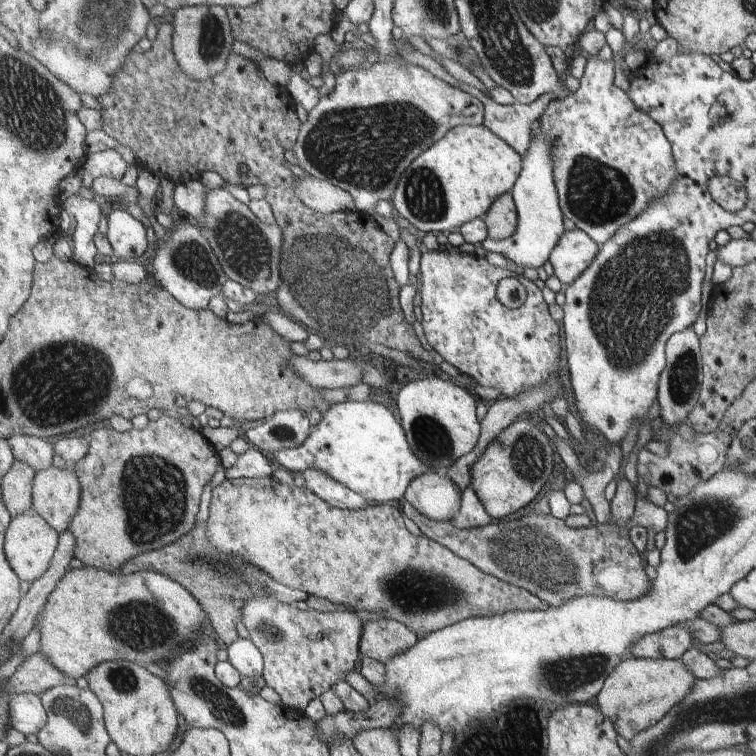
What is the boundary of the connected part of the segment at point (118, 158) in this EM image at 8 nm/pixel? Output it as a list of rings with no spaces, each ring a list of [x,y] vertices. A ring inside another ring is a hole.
[[[107,148],[107,150],[101,150],[101,152],[86,154],[82,168],[92,178],[106,176],[121,180],[127,172],[127,166],[129,165],[117,150]]]

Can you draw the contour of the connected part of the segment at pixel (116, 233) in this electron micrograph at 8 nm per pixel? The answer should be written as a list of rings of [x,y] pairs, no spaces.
[[[125,208],[112,211],[107,218],[107,224],[105,235],[113,248],[114,258],[137,260],[147,252],[147,228]]]

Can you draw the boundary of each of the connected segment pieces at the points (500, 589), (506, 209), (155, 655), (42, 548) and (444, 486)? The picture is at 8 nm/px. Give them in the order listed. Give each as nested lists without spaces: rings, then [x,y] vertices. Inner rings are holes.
[[[227,475],[227,476],[226,476],[226,478],[225,478],[225,479],[224,479],[224,480],[223,480],[223,482],[221,482],[221,483],[220,483],[220,484],[219,484],[219,485],[217,485],[217,486],[216,486],[216,487],[215,487],[215,488],[214,488],[214,489],[213,489],[213,490],[212,490],[212,492],[211,492],[211,493],[212,493],[212,502],[211,502],[211,503],[210,503],[210,507],[209,507],[209,518],[208,518],[208,520],[207,520],[207,521],[208,521],[208,530],[207,530],[207,532],[208,532],[208,539],[209,539],[209,540],[210,540],[210,541],[211,541],[211,542],[212,542],[212,545],[213,545],[213,546],[214,546],[214,547],[215,547],[215,548],[216,548],[216,549],[217,549],[217,550],[219,550],[219,551],[221,551],[221,552],[222,552],[222,553],[223,553],[223,554],[225,554],[225,555],[235,555],[235,556],[238,556],[238,557],[242,557],[242,559],[243,559],[243,560],[246,560],[246,561],[249,561],[249,562],[250,562],[250,563],[251,563],[251,564],[254,564],[254,565],[255,565],[255,564],[257,564],[257,568],[261,568],[261,570],[265,570],[265,572],[269,572],[269,576],[271,576],[271,578],[275,578],[275,580],[279,580],[279,582],[283,582],[283,584],[287,584],[287,586],[291,586],[291,588],[299,588],[299,590],[305,590],[305,592],[307,592],[307,594],[313,594],[313,595],[315,595],[315,596],[317,596],[317,597],[323,597],[323,598],[326,598],[326,599],[328,599],[328,600],[329,600],[329,601],[330,601],[330,602],[331,602],[331,603],[333,603],[333,604],[335,604],[335,605],[336,605],[336,607],[337,607],[337,608],[347,608],[347,609],[351,609],[351,610],[355,610],[355,611],[357,611],[357,612],[358,612],[358,613],[360,613],[360,614],[362,614],[362,613],[364,613],[364,614],[367,614],[367,615],[376,615],[376,613],[379,613],[379,614],[382,614],[382,615],[384,615],[384,616],[385,616],[385,617],[386,617],[386,618],[387,618],[387,619],[389,619],[389,618],[392,618],[392,619],[393,619],[393,620],[398,620],[398,621],[399,621],[399,622],[400,622],[400,623],[401,623],[401,624],[405,624],[405,626],[408,626],[408,627],[409,627],[409,628],[410,628],[410,629],[412,629],[412,630],[413,630],[413,631],[415,631],[415,632],[416,632],[416,633],[417,633],[417,634],[418,634],[418,636],[419,636],[419,638],[423,638],[423,636],[426,636],[426,635],[428,635],[428,634],[429,634],[429,633],[432,633],[432,632],[433,632],[433,631],[436,631],[436,630],[439,630],[439,629],[442,629],[442,628],[445,628],[445,627],[448,627],[448,626],[449,626],[449,625],[454,625],[454,624],[455,624],[455,623],[458,623],[458,622],[461,622],[461,621],[462,621],[462,620],[465,620],[465,619],[472,619],[472,618],[475,618],[475,617],[492,617],[492,616],[499,616],[499,615],[502,615],[502,614],[505,614],[505,613],[506,613],[506,612],[513,612],[513,611],[536,611],[536,610],[542,610],[542,611],[544,611],[544,610],[545,610],[545,609],[548,609],[548,608],[549,608],[549,607],[550,607],[550,606],[551,606],[551,607],[558,607],[558,606],[553,606],[553,604],[549,604],[549,602],[545,602],[545,600],[543,600],[543,598],[539,598],[539,596],[537,596],[537,594],[535,594],[535,592],[531,592],[531,591],[530,591],[530,590],[529,590],[529,588],[525,588],[525,589],[524,589],[524,588],[523,588],[523,587],[519,587],[519,586],[517,586],[517,585],[512,585],[512,584],[511,584],[511,583],[508,583],[508,582],[505,582],[505,581],[504,581],[504,580],[501,580],[501,579],[500,579],[500,578],[497,578],[497,577],[496,577],[496,576],[495,576],[495,575],[492,575],[492,574],[489,574],[489,573],[486,573],[486,572],[485,572],[485,571],[484,571],[484,570],[481,570],[481,569],[480,569],[480,568],[479,568],[479,567],[478,567],[478,566],[477,566],[477,565],[476,565],[476,564],[473,564],[473,563],[472,563],[472,561],[470,561],[470,560],[467,560],[467,559],[466,559],[466,558],[465,558],[465,557],[462,557],[462,556],[459,556],[459,555],[458,555],[458,554],[457,554],[457,553],[456,553],[456,552],[453,552],[453,551],[452,551],[452,549],[450,549],[450,548],[449,548],[449,547],[446,547],[446,546],[445,546],[445,545],[442,545],[442,544],[441,544],[441,543],[440,543],[440,542],[437,542],[437,541],[434,541],[434,540],[433,540],[433,539],[432,539],[432,538],[429,538],[429,537],[428,537],[428,536],[425,536],[425,535],[423,535],[423,534],[422,534],[422,535],[420,535],[420,536],[413,536],[413,534],[411,534],[411,532],[409,532],[409,530],[407,530],[407,526],[405,526],[405,520],[403,520],[403,510],[402,510],[402,509],[401,509],[401,507],[400,507],[400,504],[395,504],[395,503],[371,503],[371,504],[370,504],[370,505],[369,505],[369,506],[368,506],[368,507],[367,507],[367,508],[364,508],[364,509],[340,509],[340,508],[337,508],[337,507],[334,507],[334,506],[333,506],[333,505],[330,505],[330,504],[327,504],[327,503],[326,503],[326,502],[325,502],[325,501],[324,501],[324,500],[321,500],[321,499],[320,499],[320,498],[319,498],[319,497],[318,497],[318,496],[317,496],[317,495],[316,495],[316,494],[313,494],[313,492],[311,492],[311,490],[309,490],[309,488],[306,488],[306,487],[304,487],[304,486],[301,486],[301,487],[300,487],[300,486],[296,486],[296,485],[293,485],[293,484],[292,484],[292,485],[287,485],[287,484],[282,484],[282,483],[281,483],[281,482],[279,482],[279,480],[277,480],[277,479],[275,479],[275,477],[257,477],[257,478],[249,478],[249,477],[241,477],[241,478],[238,478],[238,479],[237,479],[237,478],[233,478],[233,477],[231,477],[231,476],[228,476],[228,475]]]
[[[512,193],[497,199],[488,210],[485,222],[489,237],[498,241],[512,237],[518,229],[518,208]]]
[[[88,565],[81,569],[73,569],[72,571],[69,571],[59,581],[59,584],[53,589],[53,592],[50,592],[46,605],[43,607],[36,622],[36,627],[40,632],[39,648],[37,652],[43,653],[59,670],[63,671],[72,679],[87,676],[89,671],[92,671],[96,666],[107,661],[125,660],[131,661],[132,663],[139,663],[140,665],[153,662],[161,665],[169,660],[171,656],[175,656],[177,653],[182,653],[193,645],[193,642],[201,636],[201,632],[198,630],[203,626],[203,620],[207,617],[208,614],[201,606],[201,603],[193,596],[193,593],[189,592],[189,590],[187,590],[187,588],[185,588],[185,586],[180,582],[174,581],[171,577],[168,577],[159,571],[143,570],[131,574],[125,574],[123,572],[113,572],[100,569],[94,565]]]
[[[31,512],[13,518],[6,536],[5,550],[9,562],[20,576],[20,580],[32,583],[39,580],[49,570],[59,543],[60,533],[58,530],[53,528],[48,520]]]
[[[436,469],[423,473],[409,485],[405,500],[409,501],[419,512],[436,521],[453,521],[462,507],[462,490],[454,480],[445,472]]]

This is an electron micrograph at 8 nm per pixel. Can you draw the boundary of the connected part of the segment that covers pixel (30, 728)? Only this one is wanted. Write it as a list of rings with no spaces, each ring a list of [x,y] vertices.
[[[15,693],[10,700],[11,726],[23,735],[38,734],[48,723],[49,712],[40,695]]]

